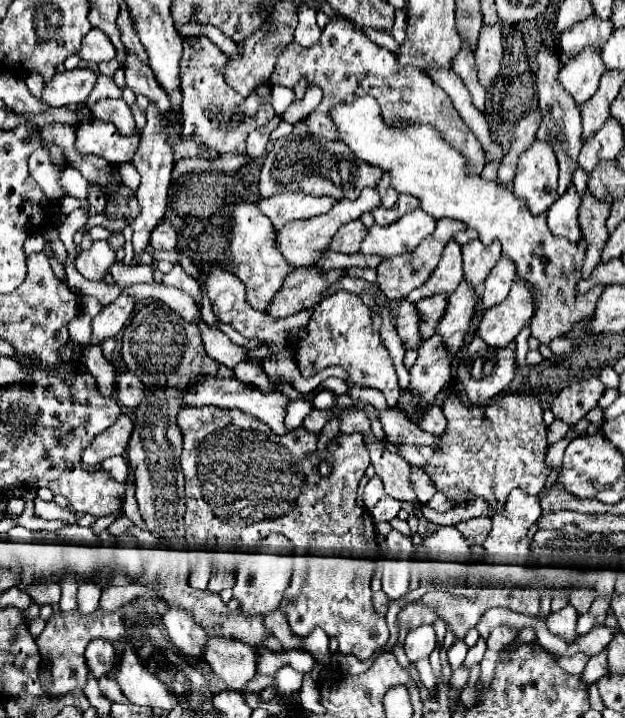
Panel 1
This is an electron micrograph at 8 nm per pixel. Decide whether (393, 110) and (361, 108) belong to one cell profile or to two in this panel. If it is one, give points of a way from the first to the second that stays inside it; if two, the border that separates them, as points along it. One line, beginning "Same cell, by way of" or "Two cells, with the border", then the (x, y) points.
Two cells, with the border (334, 107), (342, 103), (354, 102), (356, 99), (366, 95), (371, 95), (380, 104), (382, 117), (387, 122), (394, 125), (418, 124)

